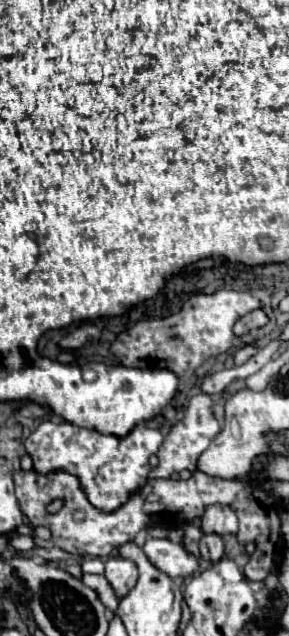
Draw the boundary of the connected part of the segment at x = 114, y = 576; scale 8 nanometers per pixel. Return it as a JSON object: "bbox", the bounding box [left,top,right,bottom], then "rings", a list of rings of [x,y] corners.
{"bbox":[105,557,137,599],"rings":[[[111,557],[105,561],[105,577],[111,583],[117,599],[121,599],[137,583],[137,565],[121,557]]]}

